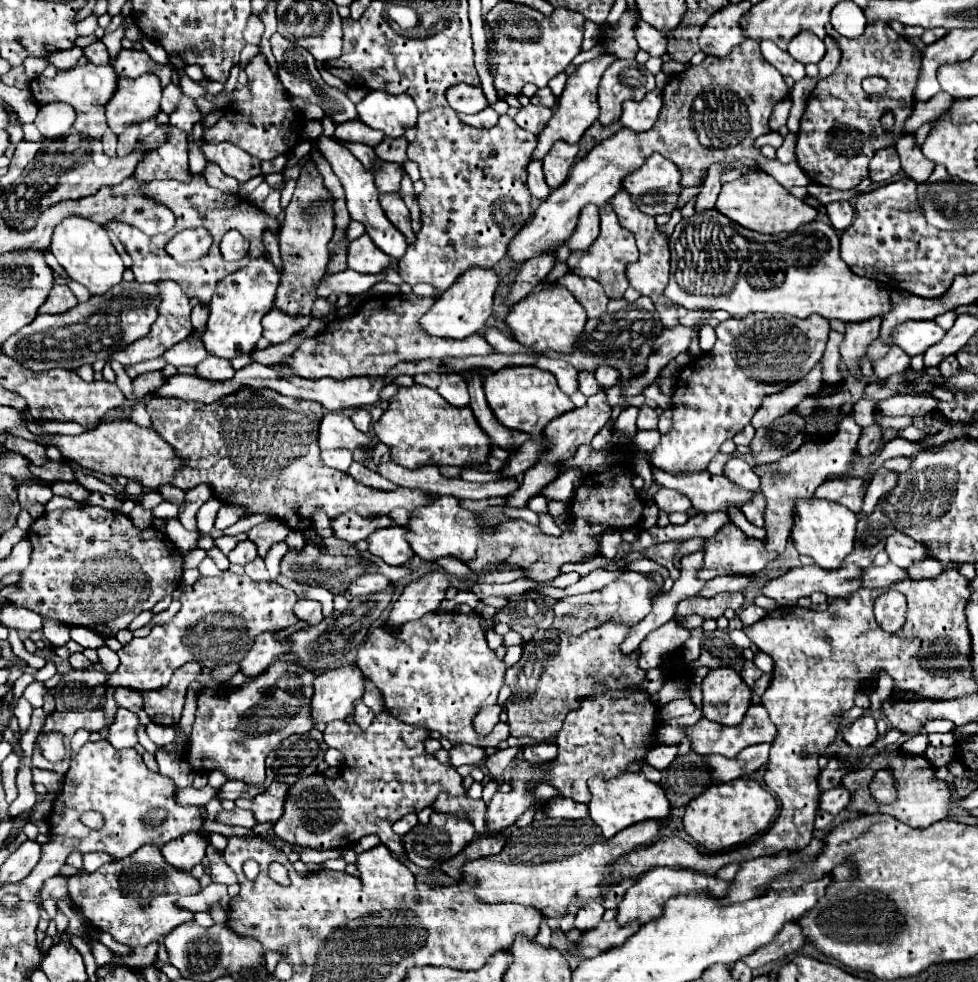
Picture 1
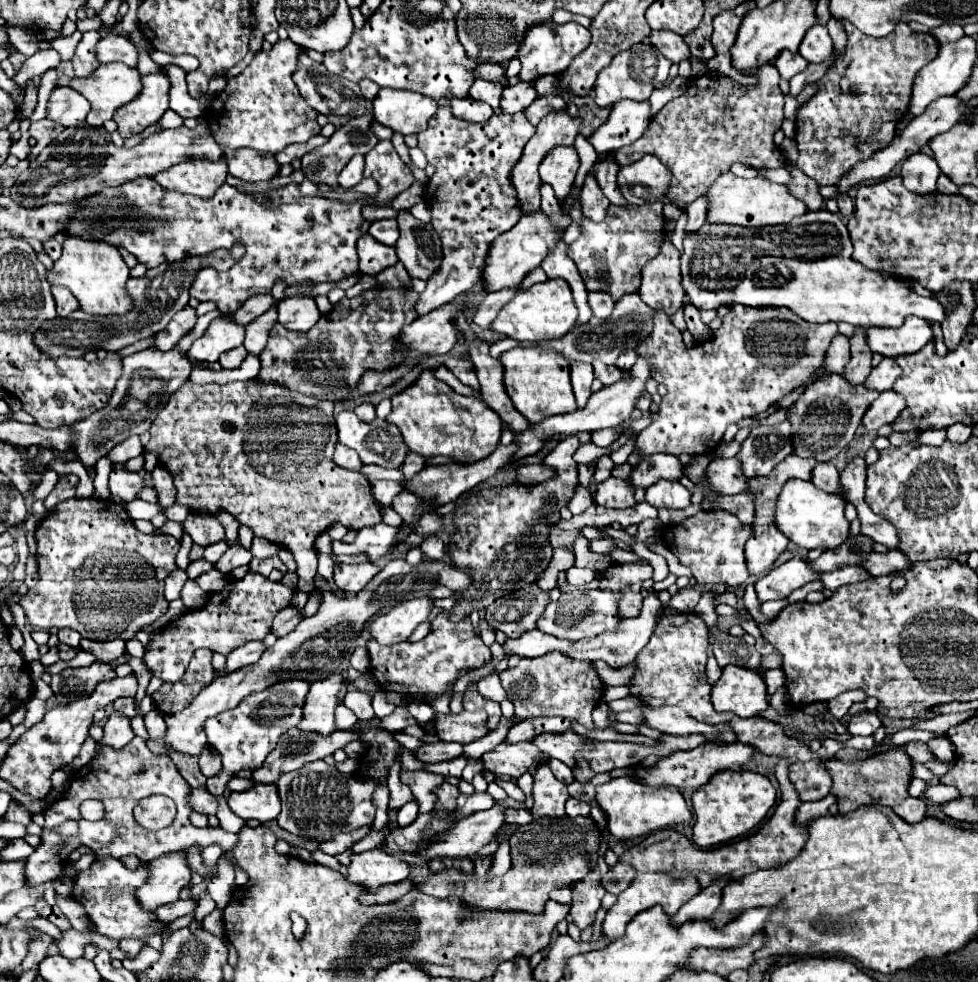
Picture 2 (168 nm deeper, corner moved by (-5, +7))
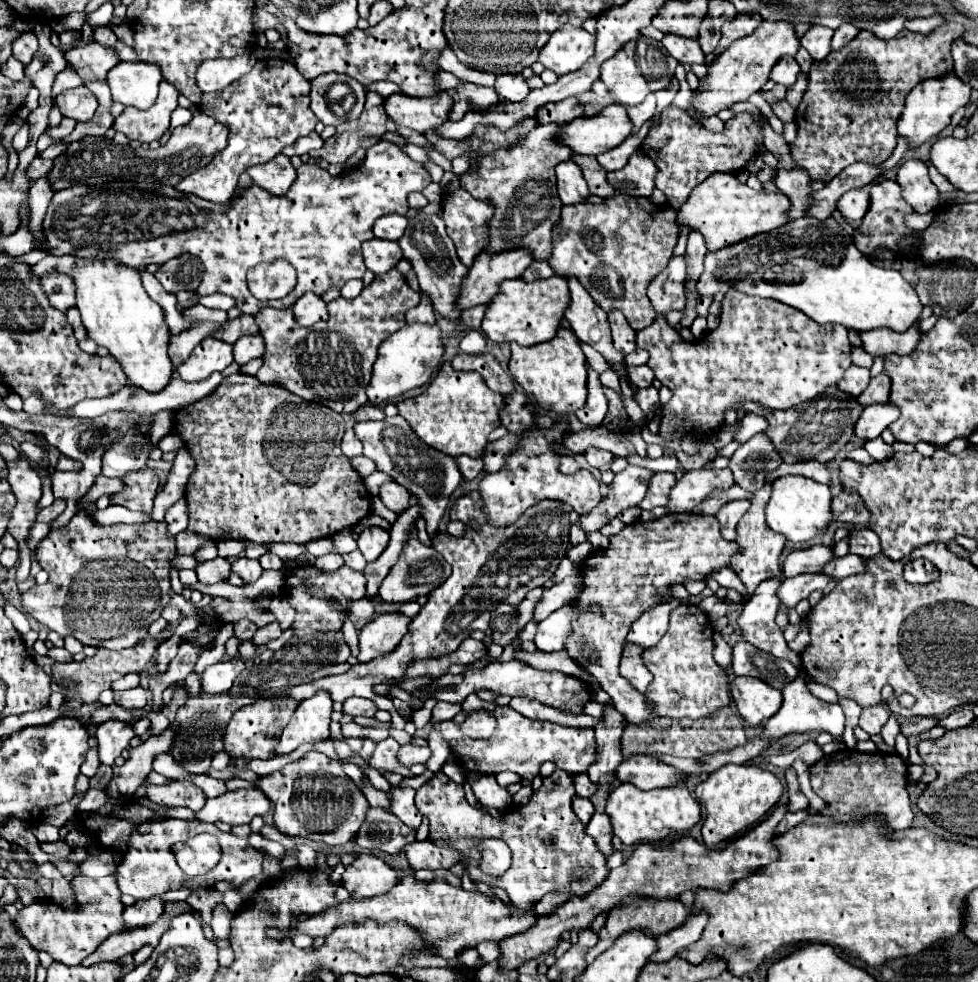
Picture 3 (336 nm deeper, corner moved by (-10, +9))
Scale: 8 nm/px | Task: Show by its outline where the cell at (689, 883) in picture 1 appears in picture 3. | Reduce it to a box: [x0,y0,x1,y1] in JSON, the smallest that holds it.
[585,897,687,963]

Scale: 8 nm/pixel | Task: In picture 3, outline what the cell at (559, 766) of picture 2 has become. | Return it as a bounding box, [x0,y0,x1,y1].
[575,773,597,797]

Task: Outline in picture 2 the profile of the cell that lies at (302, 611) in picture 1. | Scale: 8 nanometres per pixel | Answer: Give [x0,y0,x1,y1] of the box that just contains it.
[272,605,304,637]

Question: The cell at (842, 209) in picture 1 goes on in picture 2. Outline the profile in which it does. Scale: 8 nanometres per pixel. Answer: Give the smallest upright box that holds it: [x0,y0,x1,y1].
[836,193,854,217]

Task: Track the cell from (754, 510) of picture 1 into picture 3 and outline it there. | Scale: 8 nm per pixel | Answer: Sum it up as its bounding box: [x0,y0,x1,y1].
[717,501,749,541]

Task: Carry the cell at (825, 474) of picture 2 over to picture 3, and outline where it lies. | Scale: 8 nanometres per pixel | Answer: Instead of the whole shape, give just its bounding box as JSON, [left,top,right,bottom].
[765,461,829,484]

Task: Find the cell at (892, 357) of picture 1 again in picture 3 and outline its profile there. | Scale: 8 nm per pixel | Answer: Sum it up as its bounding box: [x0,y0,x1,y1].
[857,373,891,407]

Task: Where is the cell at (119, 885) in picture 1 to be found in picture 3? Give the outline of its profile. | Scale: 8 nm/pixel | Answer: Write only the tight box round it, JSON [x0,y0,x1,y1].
[15,875,123,965]

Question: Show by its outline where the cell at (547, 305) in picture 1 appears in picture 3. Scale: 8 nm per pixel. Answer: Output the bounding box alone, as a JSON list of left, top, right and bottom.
[481,275,569,347]

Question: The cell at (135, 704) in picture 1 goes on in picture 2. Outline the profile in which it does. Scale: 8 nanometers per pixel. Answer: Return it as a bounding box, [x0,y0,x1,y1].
[114,697,136,717]

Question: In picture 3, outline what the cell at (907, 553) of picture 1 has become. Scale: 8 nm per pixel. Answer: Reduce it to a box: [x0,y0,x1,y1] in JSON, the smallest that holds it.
[833,491,869,525]

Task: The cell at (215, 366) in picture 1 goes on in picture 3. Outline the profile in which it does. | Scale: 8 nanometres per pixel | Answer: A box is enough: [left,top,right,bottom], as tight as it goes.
[233,333,265,365]

